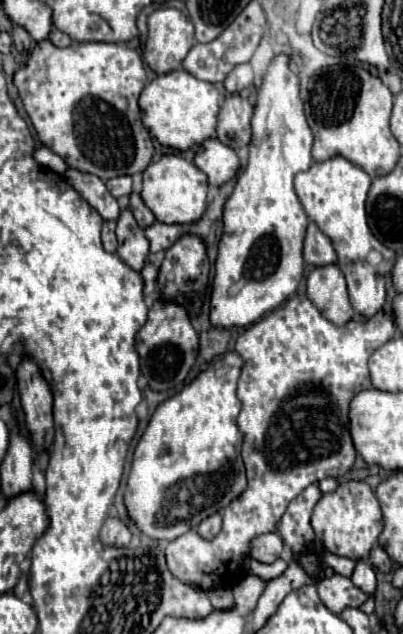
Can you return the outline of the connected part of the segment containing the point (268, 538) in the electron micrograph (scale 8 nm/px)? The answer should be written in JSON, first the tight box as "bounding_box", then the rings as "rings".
{"bounding_box":[251,532,285,564],"rings":[[[277,532],[263,534],[253,540],[251,558],[255,558],[257,562],[263,562],[263,564],[271,564],[283,554],[283,548],[285,548],[285,544]]]}

